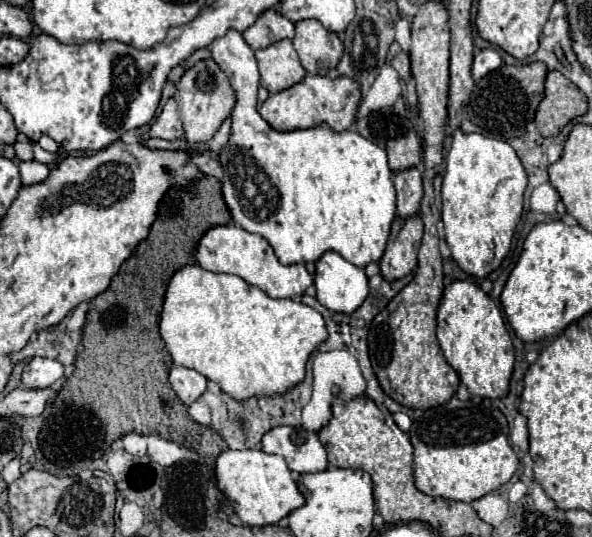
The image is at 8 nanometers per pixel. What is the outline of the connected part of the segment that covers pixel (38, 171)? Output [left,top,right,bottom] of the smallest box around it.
[20,162,50,186]

